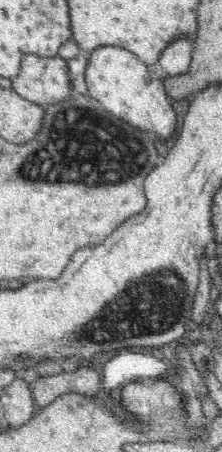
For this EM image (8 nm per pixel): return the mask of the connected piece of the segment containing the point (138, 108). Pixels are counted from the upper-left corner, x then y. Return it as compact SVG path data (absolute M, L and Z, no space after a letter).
M100 46L89 52L84 72L90 96L111 114L135 128L154 134L156 141L167 140L175 130L177 118L161 78L149 72L147 65L130 50L118 46Z

